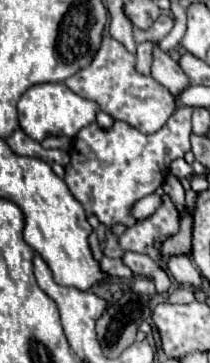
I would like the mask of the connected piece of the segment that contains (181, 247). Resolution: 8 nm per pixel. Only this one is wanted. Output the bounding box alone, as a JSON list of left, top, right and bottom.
[161,215,193,257]

